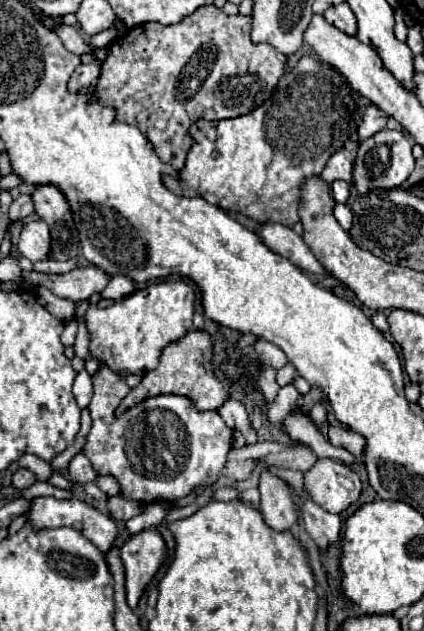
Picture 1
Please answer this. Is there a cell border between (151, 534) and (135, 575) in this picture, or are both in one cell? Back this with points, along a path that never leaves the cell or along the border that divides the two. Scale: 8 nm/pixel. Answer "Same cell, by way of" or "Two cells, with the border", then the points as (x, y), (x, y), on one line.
Same cell, by way of (138, 572)

